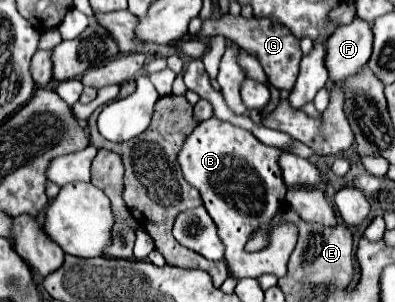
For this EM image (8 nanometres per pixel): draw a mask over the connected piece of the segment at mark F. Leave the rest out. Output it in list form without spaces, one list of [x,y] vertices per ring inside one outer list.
[[[358,16],[350,24],[336,28],[326,42],[326,68],[330,80],[338,82],[358,72],[372,56],[372,38],[370,22]]]

